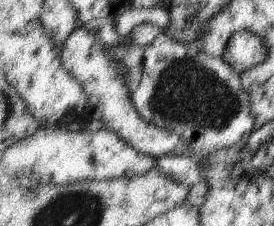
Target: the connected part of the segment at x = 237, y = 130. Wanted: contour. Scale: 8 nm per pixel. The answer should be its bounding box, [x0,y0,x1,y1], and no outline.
[108,31,257,159]

